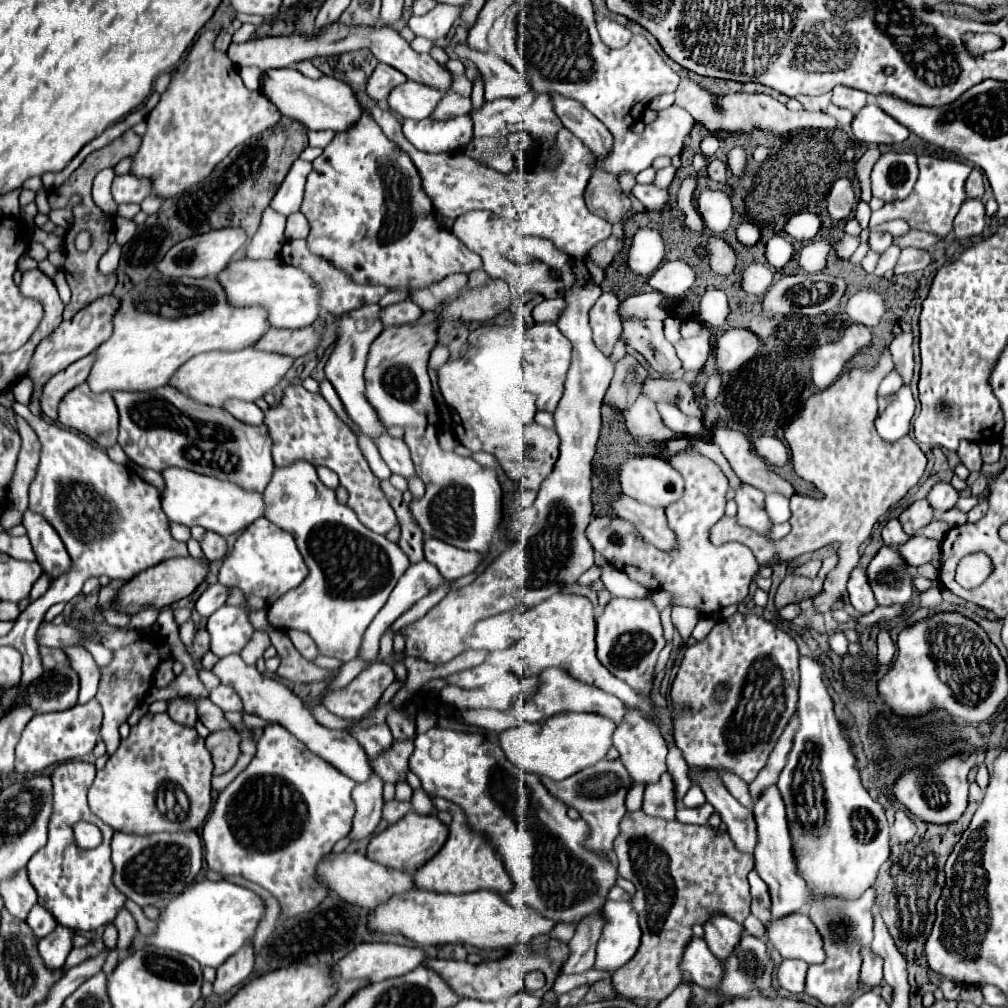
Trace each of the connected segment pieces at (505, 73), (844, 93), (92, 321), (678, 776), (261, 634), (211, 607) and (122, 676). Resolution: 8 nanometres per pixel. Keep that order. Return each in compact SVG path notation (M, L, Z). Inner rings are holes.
M458 43L454 47L454 55L458 59L472 61L484 81L484 99L500 99L500 97L520 97L522 93L530 91L528 81L514 69L510 63L502 61L500 57L484 51L472 49L468 43Z
M838 85L838 87L834 87L832 103L834 103L836 107L844 107L844 109L850 109L852 113L858 113L858 111L868 103L868 95L866 95L864 91Z
M114 295L100 297L92 305L80 309L72 319L62 321L62 325L58 329L54 329L54 333L50 337L46 337L46 339L42 339L38 343L38 347L36 347L34 355L32 355L32 361L28 365L28 371L26 371L26 375L32 379L34 384L33 395L28 405L34 415L40 416L42 414L40 395L42 395L44 383L52 375L56 375L58 371L62 371L68 365L72 365L74 361L78 361L80 357L90 355L94 349L98 349L98 345L102 345L112 335L112 315L116 313L116 309L118 309L118 299Z
M674 743L668 745L668 759L666 759L666 763L668 763L668 771L674 777L674 783L678 785L678 801L682 801L684 793L690 789L690 779L686 779L688 765L686 765L686 761L682 757L682 751Z
M256 629L256 633L254 633L254 635L252 635L252 639L248 641L248 645L242 649L240 657L242 657L248 665L254 665L254 663L256 663L256 659L264 655L266 647L270 647L270 637L268 637L268 633L266 633L266 631L258 631L258 629Z
M214 583L210 585L202 595L200 599L196 601L196 611L202 615L202 617L210 617L216 609L220 609L226 599L230 595L230 587L226 585L220 585L220 583Z
M138 641L134 645L128 645L128 647L122 647L122 649L114 651L112 663L100 669L102 679L100 679L100 687L98 687L98 693L96 693L96 699L100 701L100 705L104 709L104 721L102 721L100 735L102 735L110 755L120 745L118 727L130 717L134 707L138 707L140 701L146 697L146 693L152 687L152 673L158 667L158 663L162 663L164 659L172 659L170 649L164 649L164 657L162 657L162 653L156 645L152 645L150 641ZM148 663L150 663L150 669L148 669ZM148 679L150 679L150 683L148 683Z

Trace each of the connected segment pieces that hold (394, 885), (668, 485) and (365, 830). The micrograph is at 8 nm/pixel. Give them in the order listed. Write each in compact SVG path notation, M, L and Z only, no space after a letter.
M342 851L336 855L334 853L324 855L318 863L316 873L330 889L334 889L334 893L338 893L338 897L342 897L350 905L358 905L364 909L374 909L378 907L378 903L386 901L390 895L406 893L414 889L412 875L396 871L396 869L388 869L384 865L376 865L368 857L360 853L348 853L348 851Z
M630 457L622 463L618 475L622 491L646 505L668 507L684 493L682 475L664 459Z
M372 771L370 779L364 783L356 783L352 791L352 799L356 803L356 815L354 815L354 825L350 831L352 839L362 839L370 837L374 829L378 827L382 819L382 787L384 781Z

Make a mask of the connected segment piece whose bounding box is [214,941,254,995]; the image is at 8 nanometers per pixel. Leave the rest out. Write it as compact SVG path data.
M246 941L246 945L230 957L230 961L226 961L224 965L218 967L218 975L214 981L214 993L222 995L230 987L248 979L252 973L252 967L254 967L254 945L250 941Z

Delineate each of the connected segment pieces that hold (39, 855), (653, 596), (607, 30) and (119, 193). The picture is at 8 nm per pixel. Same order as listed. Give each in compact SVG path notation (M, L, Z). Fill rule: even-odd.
M66 761L54 769L54 813L48 823L48 843L28 861L28 875L38 893L38 903L44 905L60 925L76 931L94 931L100 925L110 923L126 901L126 897L112 883L110 839L114 831L92 815L86 801L94 775L96 767L84 761ZM78 821L94 823L102 831L102 843L98 847L82 849L76 845L74 825Z
M663 591L648 592L647 598L649 598L660 611L670 604L672 596L669 593Z
M600 19L600 21L598 21L598 33L600 33L600 39L602 39L610 49L620 49L620 47L624 47L624 45L630 41L630 37L632 37L630 29L626 29L626 27L620 25L620 23L614 23L614 21L610 21L610 19Z
M132 173L118 175L112 183L112 195L116 203L142 203L152 191L152 181L136 177Z

